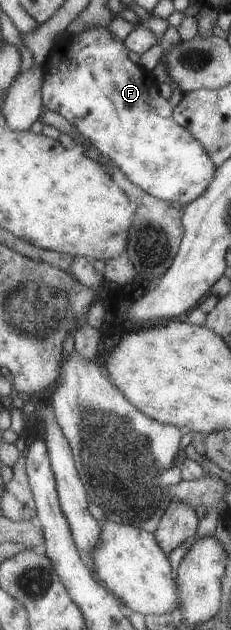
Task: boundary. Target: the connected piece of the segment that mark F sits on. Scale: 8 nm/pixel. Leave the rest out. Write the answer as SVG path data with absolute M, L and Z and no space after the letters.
M91 26L87 30L83 30L80 35L75 36L70 33L64 33L55 39L49 52L47 53L46 60L41 66L43 75L43 84L40 88L40 98L42 100L42 108L47 108L63 116L67 122L70 122L74 128L83 136L101 155L106 156L111 163L113 163L125 176L131 184L139 186L143 192L147 192L149 196L158 198L167 202L176 202L182 206L187 205L191 200L195 200L199 194L203 194L203 190L209 186L213 174L215 174L215 167L211 164L211 160L207 158L205 150L199 146L199 142L187 132L184 128L181 128L172 119L171 104L167 99L163 99L159 95L158 83L156 82L153 74L144 69L140 64L133 63L129 59L128 50L125 48L123 41L119 38L115 38L107 27L101 28L101 26Z

